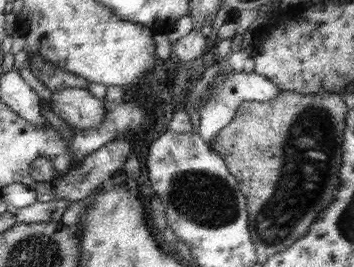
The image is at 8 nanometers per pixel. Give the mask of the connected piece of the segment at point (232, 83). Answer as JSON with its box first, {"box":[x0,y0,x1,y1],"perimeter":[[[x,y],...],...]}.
{"box":[197,71,281,141],"perimeter":[[[233,71],[226,79],[210,84],[206,93],[207,102],[200,111],[200,125],[198,125],[197,132],[206,141],[210,141],[216,137],[221,129],[224,129],[233,121],[236,117],[237,107],[242,102],[257,101],[262,103],[272,101],[281,93],[281,89],[271,79],[254,71],[250,73]]]}

